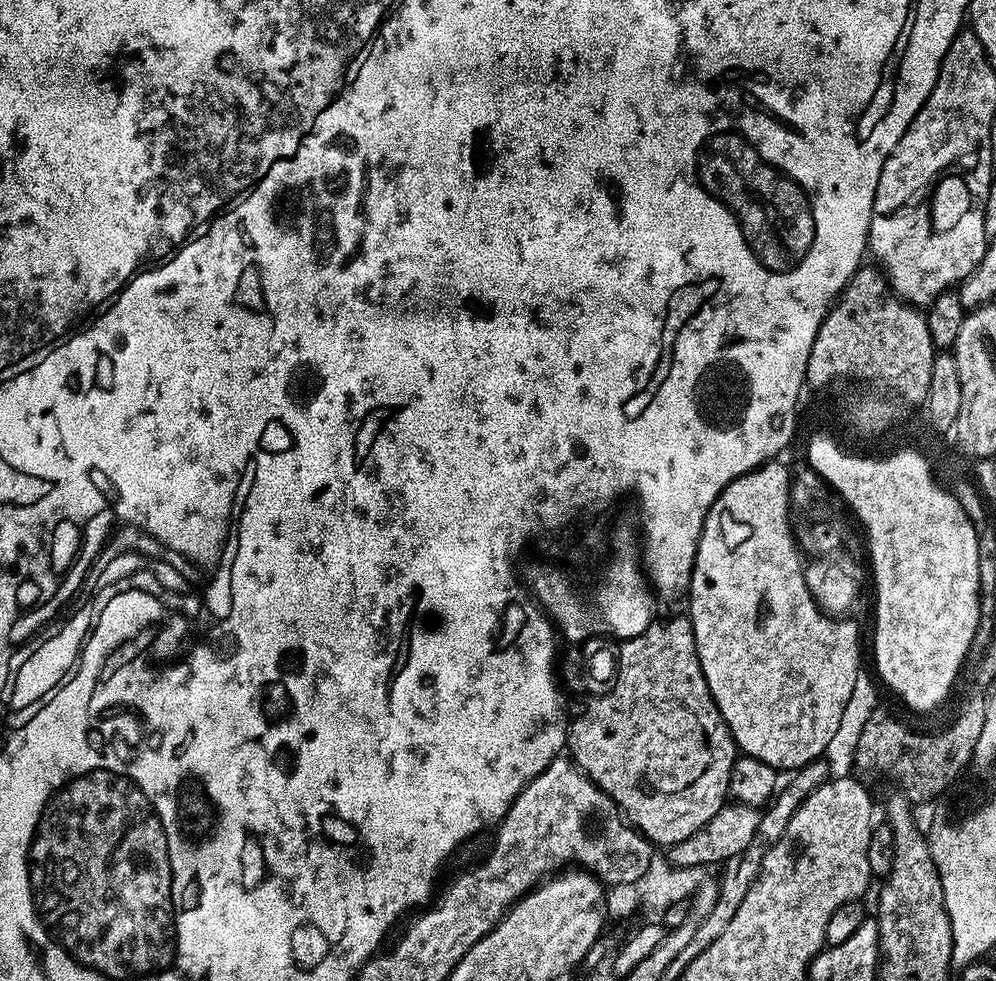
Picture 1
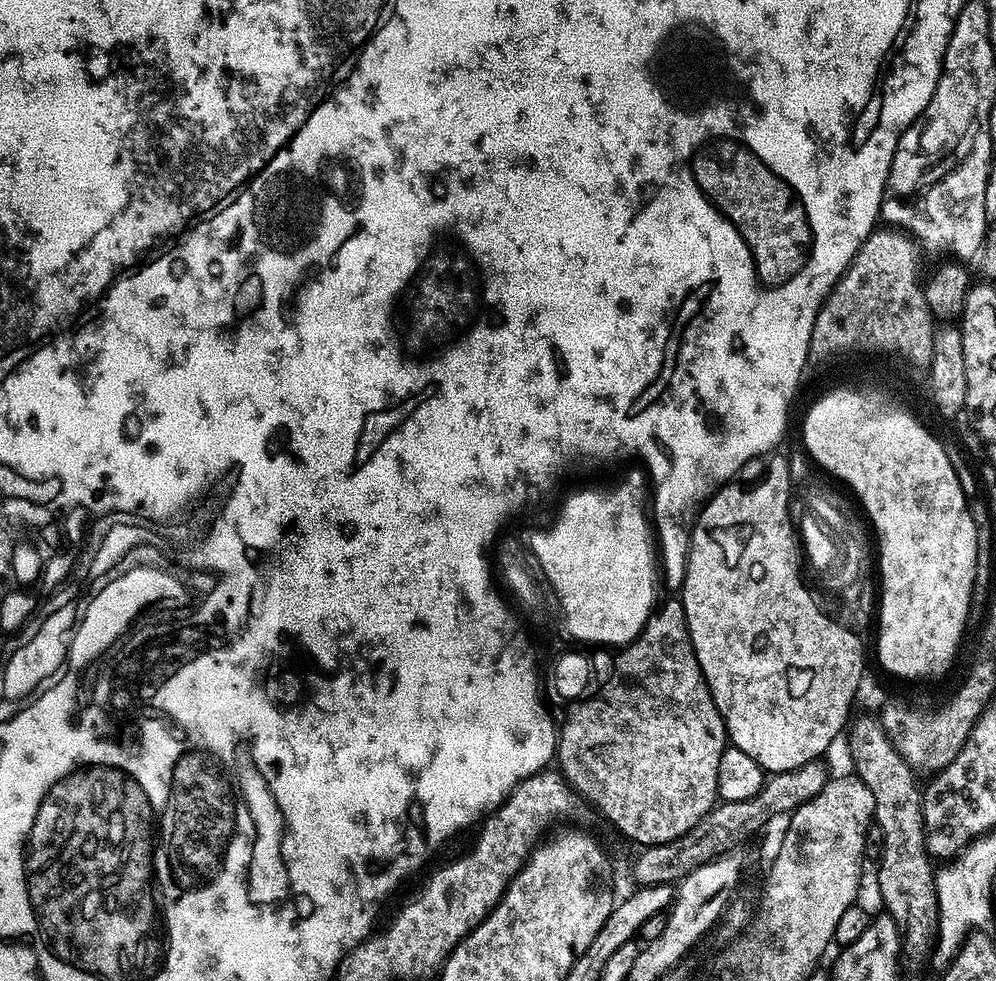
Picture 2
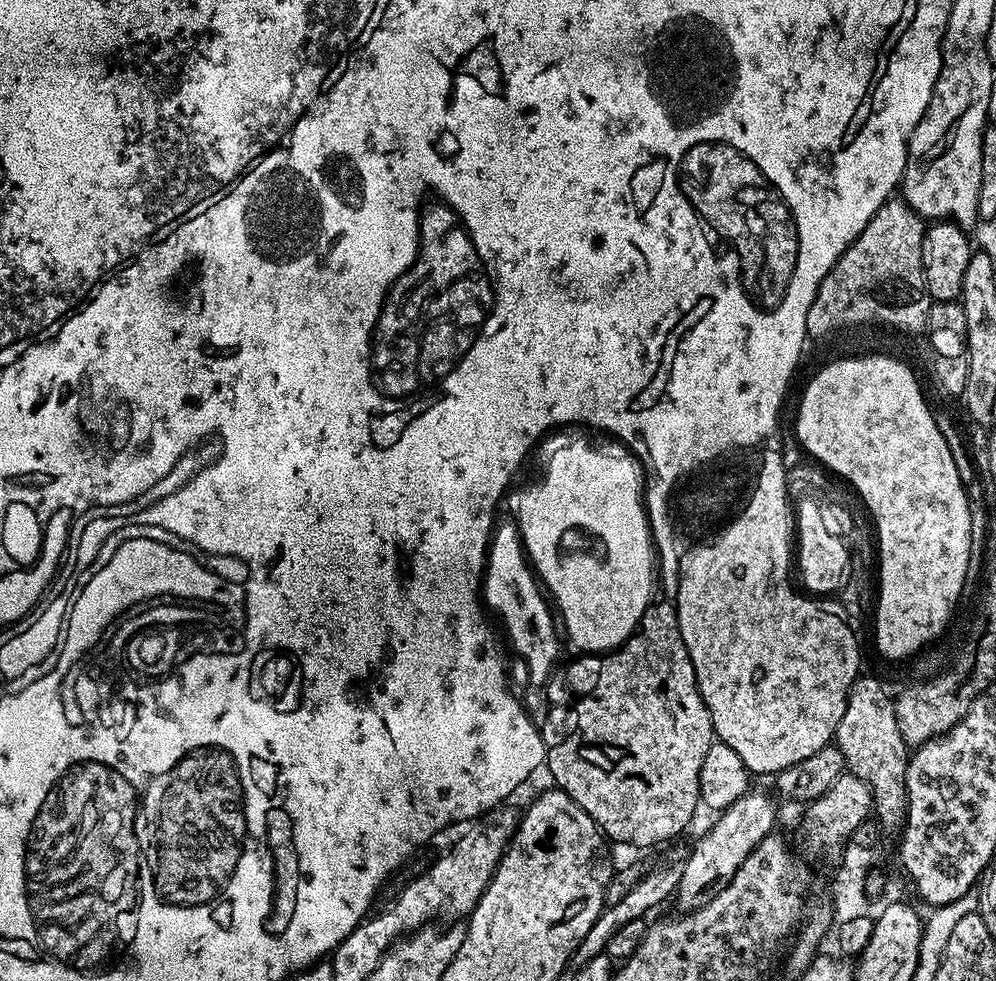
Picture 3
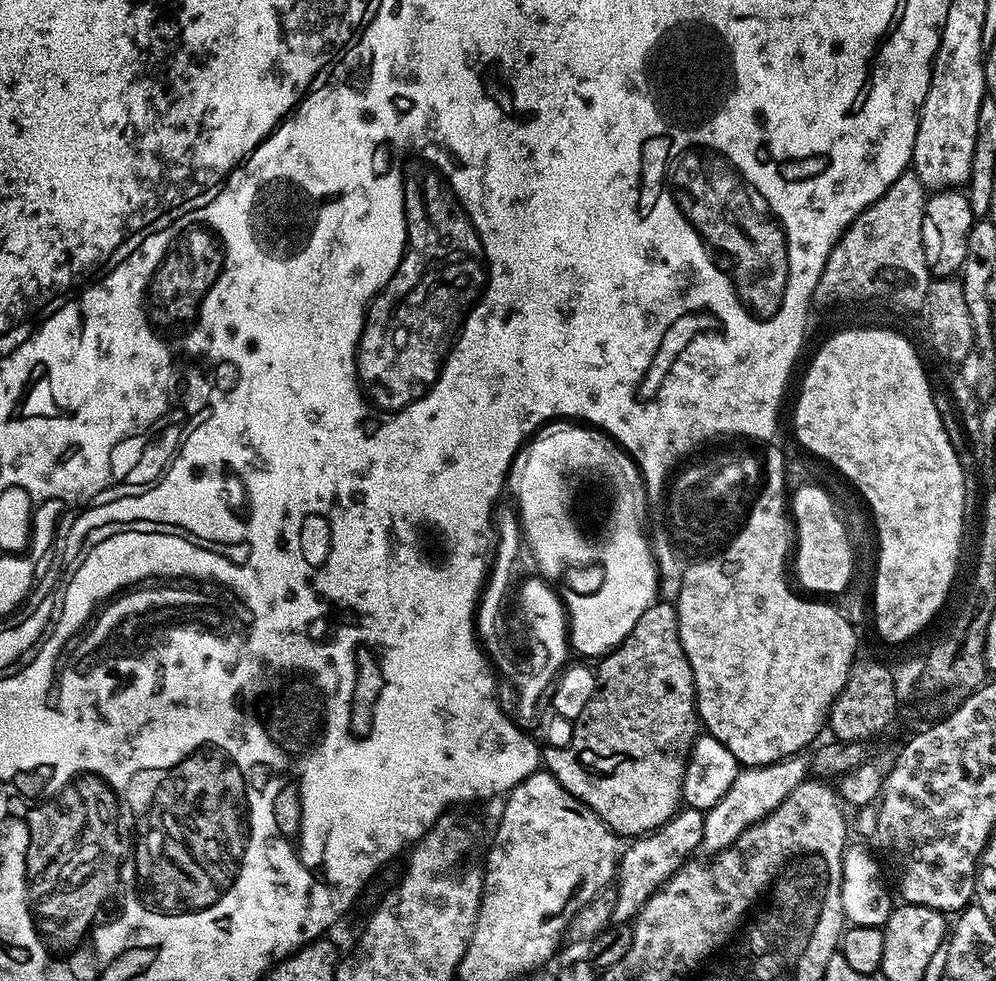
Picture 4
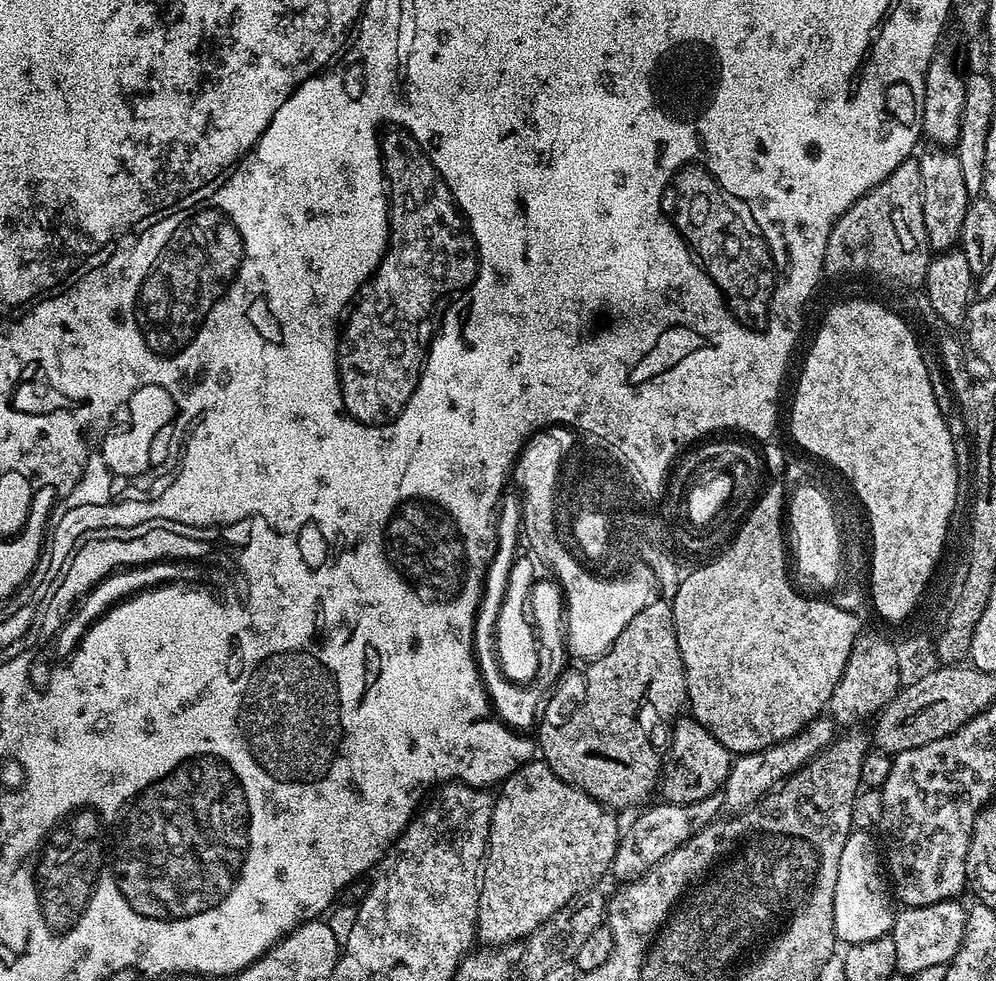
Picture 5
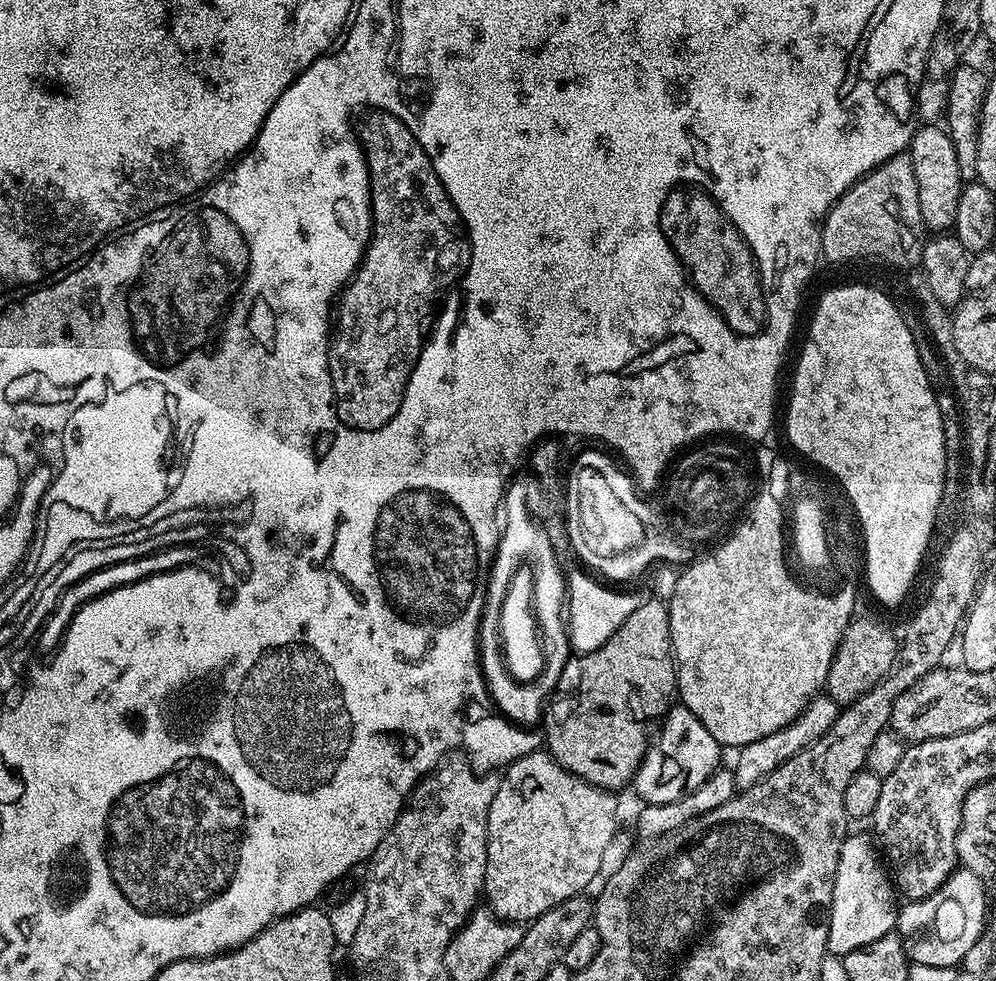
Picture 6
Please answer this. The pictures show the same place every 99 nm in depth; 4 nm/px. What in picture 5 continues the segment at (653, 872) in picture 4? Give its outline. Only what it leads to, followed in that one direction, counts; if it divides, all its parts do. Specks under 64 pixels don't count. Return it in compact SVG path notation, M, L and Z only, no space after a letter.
M717 794L689 804L659 803L653 808L645 807L640 810L645 810L645 812L637 811L632 825L621 831L620 841L616 843L616 853L610 869L611 875L617 876L617 881L634 880L636 877L649 872L662 858L674 854L674 850L678 850L678 846L682 846L687 840L694 838L694 834L701 832L705 826L721 815L724 808L724 797Z

